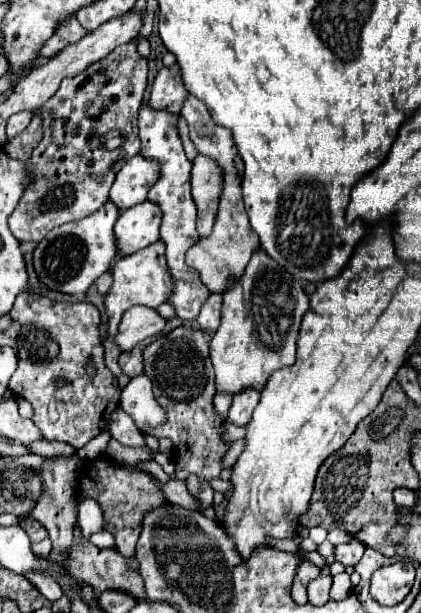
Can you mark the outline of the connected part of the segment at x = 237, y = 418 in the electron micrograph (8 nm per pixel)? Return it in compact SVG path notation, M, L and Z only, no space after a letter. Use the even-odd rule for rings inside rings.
M246 389L246 393L238 393L238 397L232 399L228 421L238 427L244 427L250 421L258 401L260 401L260 393L254 393L254 389Z

